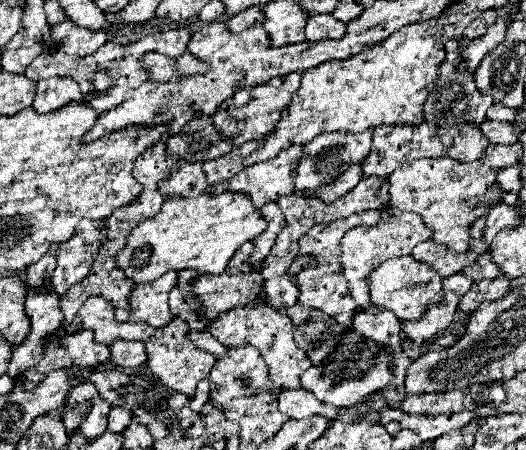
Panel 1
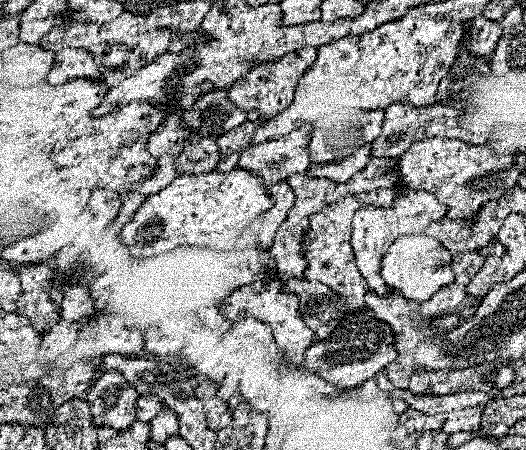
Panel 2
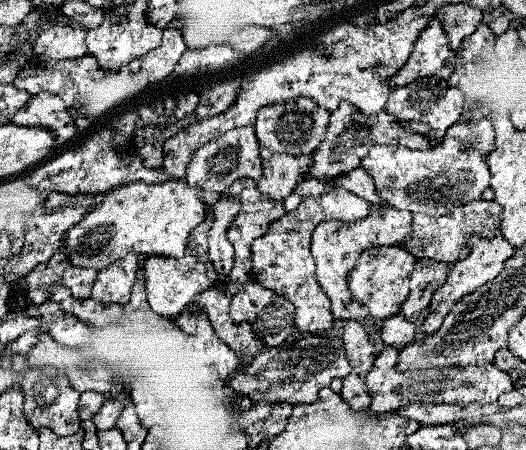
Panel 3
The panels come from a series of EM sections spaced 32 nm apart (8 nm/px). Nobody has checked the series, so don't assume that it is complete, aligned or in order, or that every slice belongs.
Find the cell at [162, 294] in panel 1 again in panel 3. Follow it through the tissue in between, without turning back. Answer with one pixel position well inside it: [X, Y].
[113, 286]

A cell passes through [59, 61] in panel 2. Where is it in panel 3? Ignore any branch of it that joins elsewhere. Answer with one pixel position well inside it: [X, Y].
[47, 111]

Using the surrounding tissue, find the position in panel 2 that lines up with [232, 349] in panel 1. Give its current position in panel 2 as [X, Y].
[238, 325]

